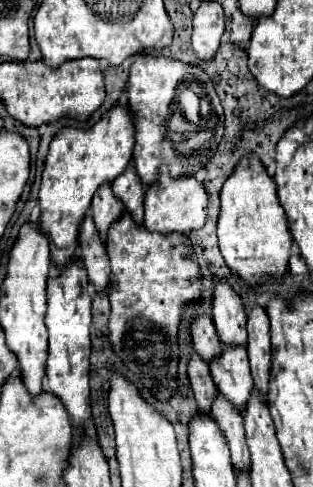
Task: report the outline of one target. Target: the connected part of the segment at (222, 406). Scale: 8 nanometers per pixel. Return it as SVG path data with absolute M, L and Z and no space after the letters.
M217 392L217 398L213 400L213 418L219 422L229 448L235 470L249 468L249 450L245 442L245 428L243 428L243 414L221 394Z

